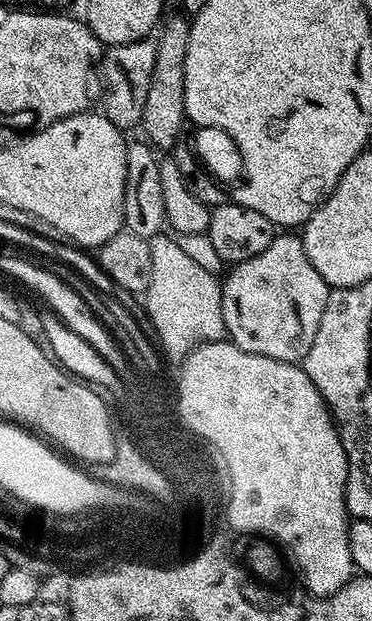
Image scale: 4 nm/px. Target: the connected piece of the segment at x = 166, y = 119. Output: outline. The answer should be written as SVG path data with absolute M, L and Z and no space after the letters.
M166 16L156 36L158 51L156 52L155 69L151 74L146 106L143 107L139 124L141 129L145 128L146 135L144 136L157 151L172 150L175 142L182 140L181 128L187 125L185 100L183 99L183 67L187 67L187 39L191 21L188 16L180 16Z

